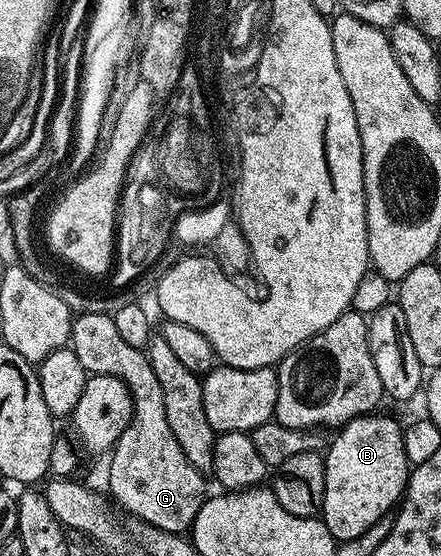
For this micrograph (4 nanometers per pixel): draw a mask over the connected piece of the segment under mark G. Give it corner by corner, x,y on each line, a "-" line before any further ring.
93,312
79,313
72,318
69,346
73,353
77,353
77,361
81,361
83,368
91,375
112,375
125,381
133,401
129,425
125,433
121,433
109,455
111,464
107,467
107,483
111,486
110,498
124,512
127,510
129,514
136,515
140,524
176,533
186,532
197,517
204,499
208,498
209,490
207,491
207,483
203,480
204,472
195,467
189,457
185,457
185,449
177,445
177,437
173,437
173,429
169,429
169,420
165,417
165,396
153,374
153,365
149,365
146,350
128,345
117,330
112,316

